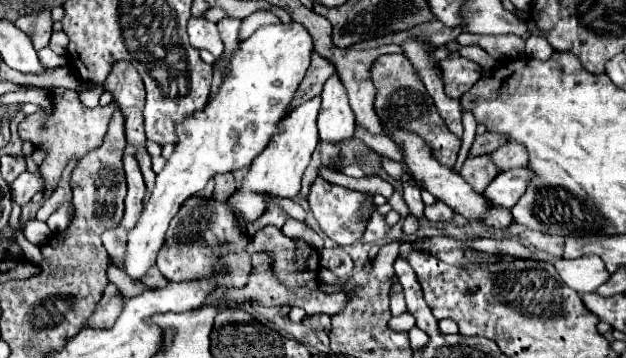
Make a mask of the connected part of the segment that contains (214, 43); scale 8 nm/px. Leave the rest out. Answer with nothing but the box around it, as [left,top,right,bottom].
[188,17,224,57]

